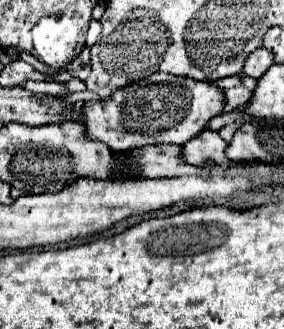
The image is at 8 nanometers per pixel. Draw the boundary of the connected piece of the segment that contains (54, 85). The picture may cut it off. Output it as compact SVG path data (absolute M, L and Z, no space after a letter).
M29 80L21 87L33 93L45 93L49 95L64 95L67 91L63 83L53 81L32 81Z

